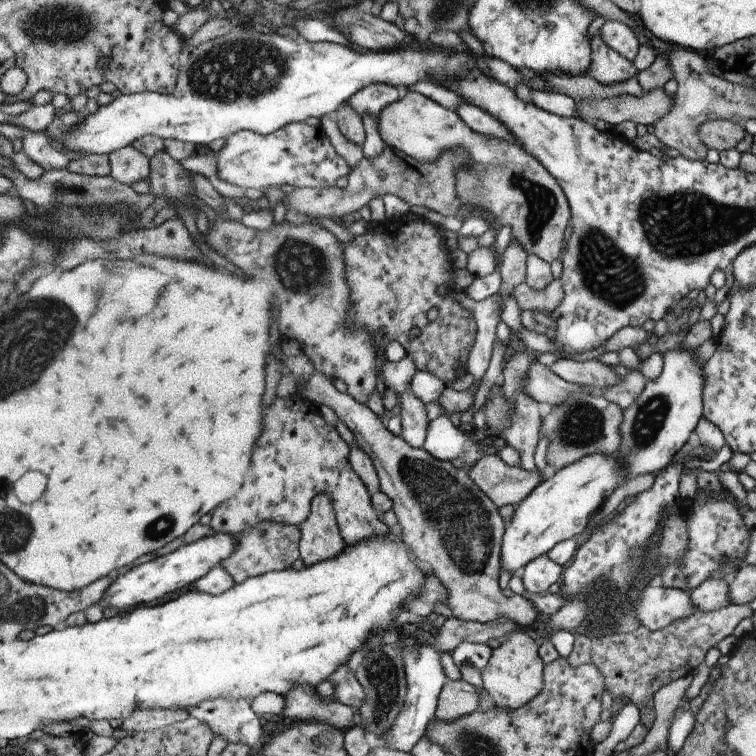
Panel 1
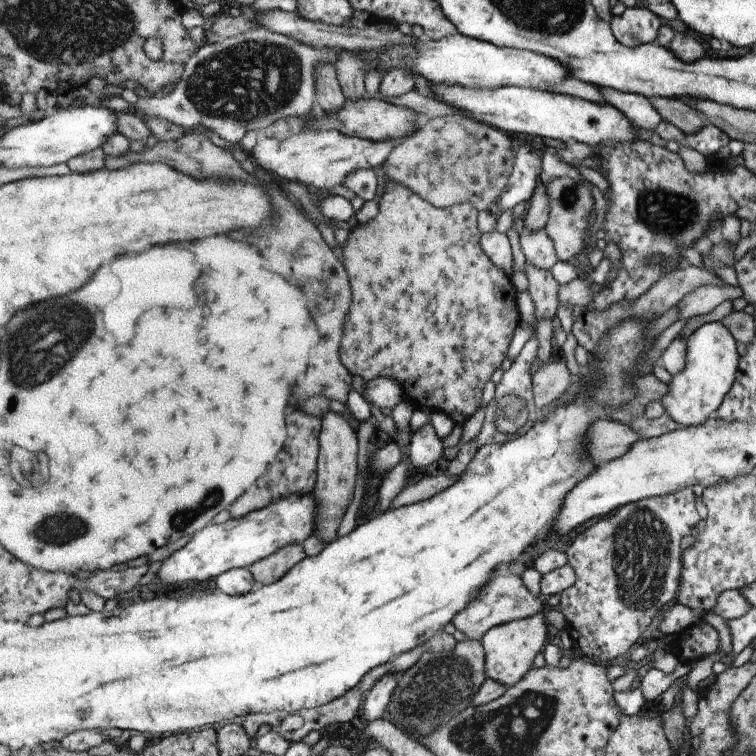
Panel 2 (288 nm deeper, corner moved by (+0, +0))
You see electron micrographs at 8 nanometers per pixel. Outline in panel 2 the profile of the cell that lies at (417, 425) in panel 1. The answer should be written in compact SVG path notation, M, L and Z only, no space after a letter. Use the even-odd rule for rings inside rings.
M429 422L419 432L415 432L411 446L409 446L409 462L415 468L431 466L431 464L439 462L441 458L445 458L443 450L445 450L443 438L437 434L433 422Z

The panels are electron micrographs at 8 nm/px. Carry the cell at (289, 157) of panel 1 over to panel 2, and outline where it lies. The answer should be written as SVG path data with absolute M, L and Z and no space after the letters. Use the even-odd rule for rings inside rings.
M301 130L301 134L285 140L285 142L277 142L273 138L265 138L259 136L257 146L253 148L253 158L257 164L261 164L261 168L271 170L291 182L299 182L303 186L315 186L319 190L327 190L333 186L339 186L345 182L347 176L351 176L353 172L359 170L371 170L371 168L379 168L385 166L387 160L391 158L391 154L397 148L397 140L385 140L385 142L375 142L375 140L365 140L365 138L351 138L345 136L339 130L331 130L331 132L311 132Z

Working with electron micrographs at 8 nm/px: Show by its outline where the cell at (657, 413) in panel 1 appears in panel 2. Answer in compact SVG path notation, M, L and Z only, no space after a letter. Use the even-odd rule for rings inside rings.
M723 322L703 324L687 338L685 368L681 374L673 376L671 384L667 384L667 396L659 402L665 408L665 414L669 414L675 424L679 424L681 428L691 428L711 422L715 410L721 406L723 398L735 382L737 364L741 358L735 352L735 342L735 336Z

